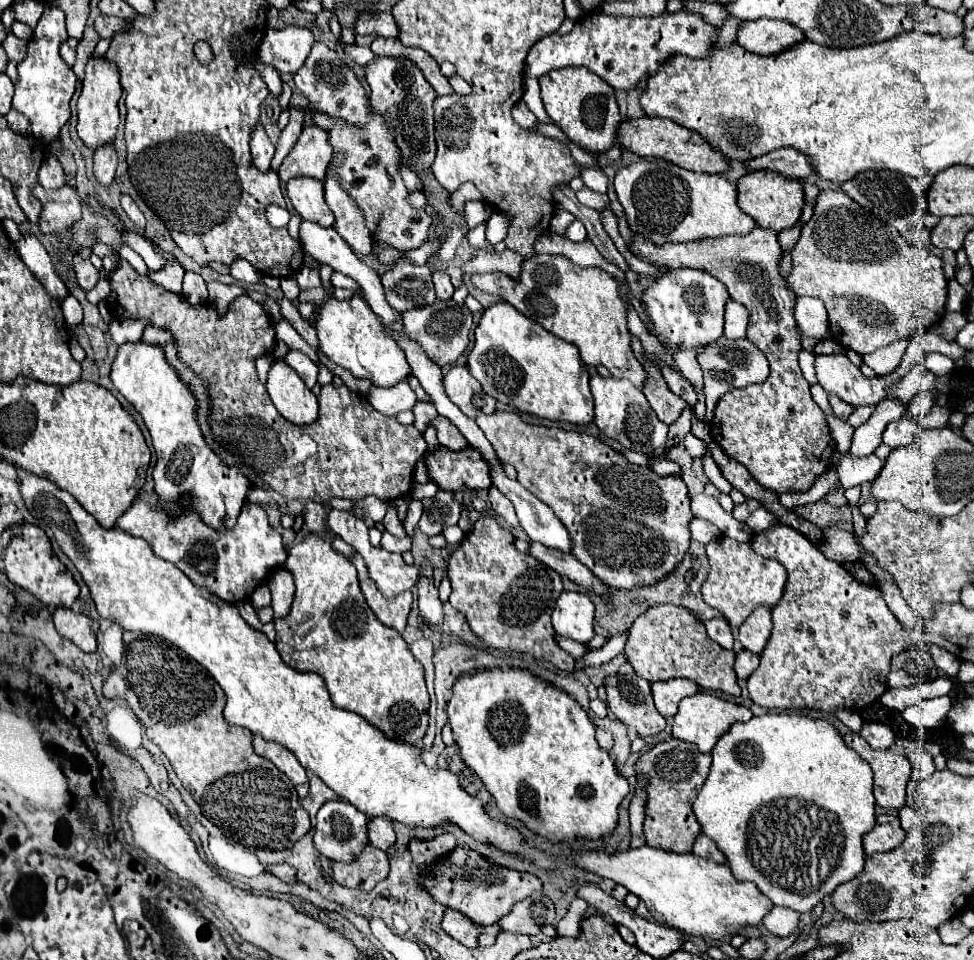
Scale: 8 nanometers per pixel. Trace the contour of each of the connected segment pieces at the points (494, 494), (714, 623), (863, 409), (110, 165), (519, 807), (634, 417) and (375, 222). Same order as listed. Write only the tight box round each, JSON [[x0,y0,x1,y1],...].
[[488,486,520,528],[704,618,734,650],[846,406,874,428],[94,146,116,186],[446,670,630,842],[590,376,668,454],[294,42,432,250]]

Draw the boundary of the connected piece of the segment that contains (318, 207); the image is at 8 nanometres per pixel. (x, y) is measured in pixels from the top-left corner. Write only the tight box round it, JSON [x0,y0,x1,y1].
[286,178,334,226]

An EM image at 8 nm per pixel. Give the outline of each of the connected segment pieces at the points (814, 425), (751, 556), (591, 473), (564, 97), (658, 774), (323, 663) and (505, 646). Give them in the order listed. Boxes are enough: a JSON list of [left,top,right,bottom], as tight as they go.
[[632,228,836,494],[702,534,788,626],[476,412,694,590],[538,66,620,154],[636,738,710,852],[274,532,430,746],[446,516,574,672]]

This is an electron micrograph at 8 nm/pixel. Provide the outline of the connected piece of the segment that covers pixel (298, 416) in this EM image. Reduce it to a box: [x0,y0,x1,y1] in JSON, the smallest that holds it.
[266,360,318,426]

